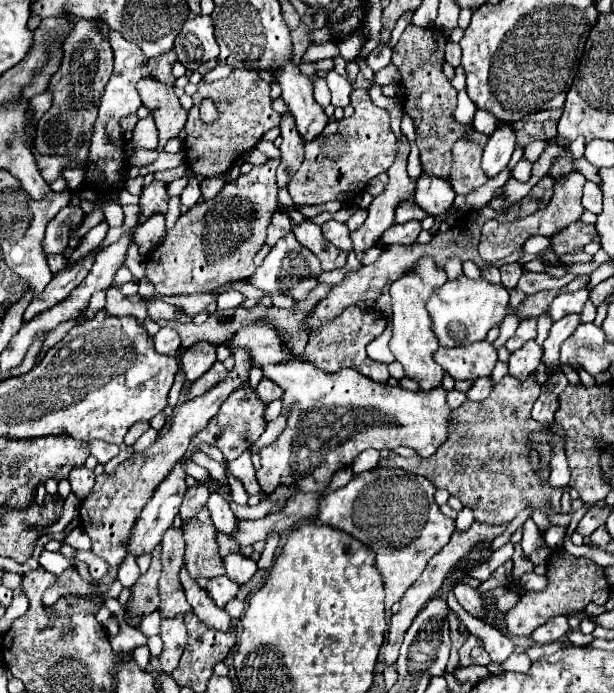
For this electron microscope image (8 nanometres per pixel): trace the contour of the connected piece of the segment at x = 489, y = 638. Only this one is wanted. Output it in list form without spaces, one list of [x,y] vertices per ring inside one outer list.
[[[451,590],[447,594],[447,602],[448,606],[462,618],[462,622],[464,622],[464,626],[470,630],[470,634],[478,636],[478,638],[484,642],[484,650],[490,654],[492,662],[504,664],[504,662],[508,660],[508,656],[514,652],[514,642],[512,642],[508,636],[504,636],[498,628],[488,626],[486,622],[482,622],[482,620],[478,622],[476,618],[472,618],[472,616],[456,602]]]

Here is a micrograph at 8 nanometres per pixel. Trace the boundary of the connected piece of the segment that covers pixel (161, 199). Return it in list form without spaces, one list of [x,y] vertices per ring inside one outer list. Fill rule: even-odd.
[[[154,180],[152,184],[144,186],[142,188],[142,194],[140,194],[140,214],[138,214],[138,226],[144,224],[150,216],[154,214],[166,214],[168,212],[168,192],[166,192],[166,182],[160,182],[160,180]]]

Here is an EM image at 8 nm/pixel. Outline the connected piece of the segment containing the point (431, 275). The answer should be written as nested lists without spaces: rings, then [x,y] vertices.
[[[428,256],[424,260],[418,260],[414,270],[406,272],[402,278],[398,278],[390,286],[390,296],[392,296],[392,340],[390,340],[390,350],[396,356],[396,360],[404,366],[406,374],[416,380],[422,390],[432,390],[442,382],[444,370],[436,364],[434,352],[438,348],[438,340],[430,328],[430,314],[426,312],[426,302],[434,290],[438,290],[446,282],[446,272],[434,264]]]

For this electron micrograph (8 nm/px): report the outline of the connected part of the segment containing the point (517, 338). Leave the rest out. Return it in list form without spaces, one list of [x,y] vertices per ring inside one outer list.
[[[536,318],[530,320],[522,320],[516,334],[506,342],[508,352],[516,352],[518,348],[522,348],[522,344],[526,344],[528,340],[536,338]]]

